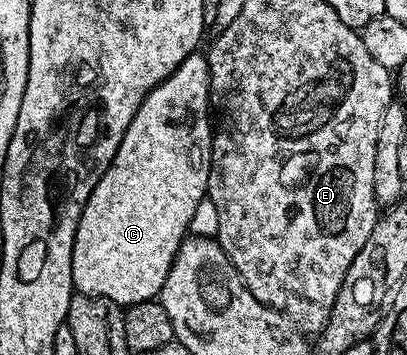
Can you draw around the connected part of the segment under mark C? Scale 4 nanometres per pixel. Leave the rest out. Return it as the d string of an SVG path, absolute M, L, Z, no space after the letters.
M203 53L192 54L170 75L162 80L142 100L130 128L126 128L126 136L122 136L122 144L114 156L112 166L106 168L102 180L90 192L90 200L86 200L86 208L78 220L78 228L74 236L74 248L72 249L72 284L75 293L98 296L106 300L114 300L122 308L127 308L139 302L151 302L157 297L166 284L166 276L172 267L174 256L178 248L183 244L186 235L189 233L189 226L194 217L194 210L198 207L208 192L208 177L210 176L210 164L212 163L212 135L214 133L214 122L210 117L210 87L212 85L212 74L208 71L208 59Z

